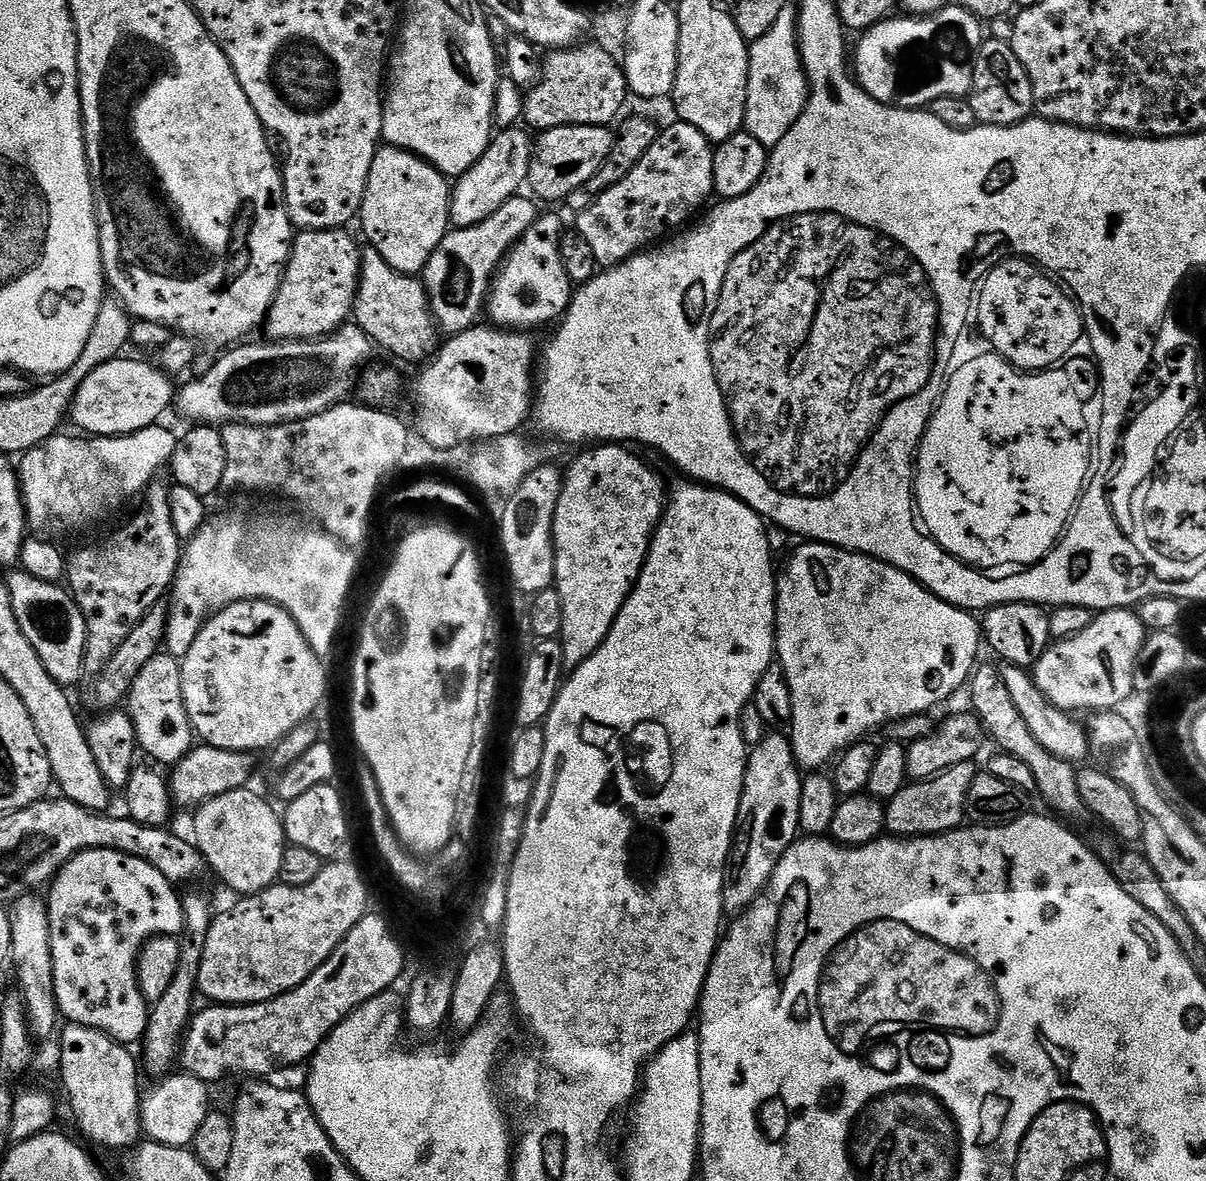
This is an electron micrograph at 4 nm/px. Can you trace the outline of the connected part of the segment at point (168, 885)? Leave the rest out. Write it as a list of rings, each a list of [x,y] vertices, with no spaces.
[[[88,848],[86,851],[72,856],[65,864],[61,865],[60,871],[52,877],[50,887],[47,891],[48,890],[48,894],[46,893],[46,901],[53,954],[53,994],[56,995],[56,1006],[59,1015],[63,1017],[68,1024],[81,1024],[87,1028],[104,1032],[111,1040],[116,1040],[125,1046],[132,1046],[135,1040],[136,1043],[143,1041],[147,1030],[150,1004],[144,999],[143,992],[139,986],[137,960],[140,957],[140,952],[143,950],[144,945],[156,936],[176,938],[181,935],[184,929],[184,905],[181,894],[176,893],[179,891],[174,887],[172,881],[162,878],[162,874],[158,874],[158,870],[154,870],[154,866],[150,866],[150,862],[142,862],[142,858],[127,856],[126,854],[115,852],[109,848]]]

